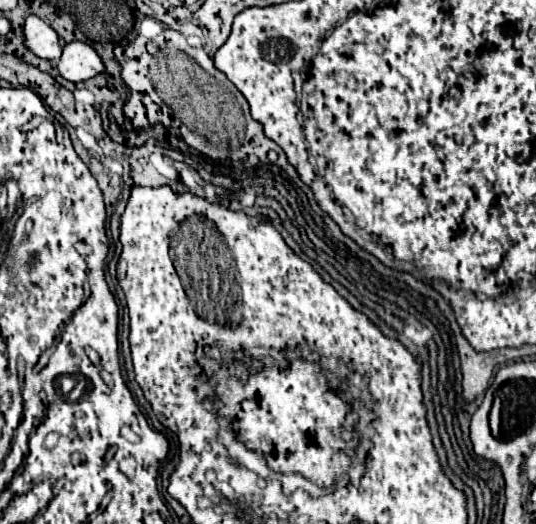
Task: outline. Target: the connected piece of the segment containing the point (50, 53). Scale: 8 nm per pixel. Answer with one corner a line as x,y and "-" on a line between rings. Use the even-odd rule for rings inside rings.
27,16
23,24
23,46
39,58
59,60
61,44
57,32
37,16

